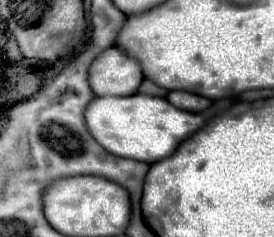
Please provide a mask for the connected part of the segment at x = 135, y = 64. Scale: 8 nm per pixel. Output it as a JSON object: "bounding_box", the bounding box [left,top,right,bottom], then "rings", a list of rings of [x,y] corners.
{"bounding_box":[89,47,143,95],"rings":[[[111,47],[105,49],[93,63],[89,69],[89,85],[95,91],[95,95],[135,95],[139,85],[143,83],[143,69],[139,65],[139,61],[135,61],[135,57],[129,57],[127,53],[123,53],[123,49],[119,47]]]}

